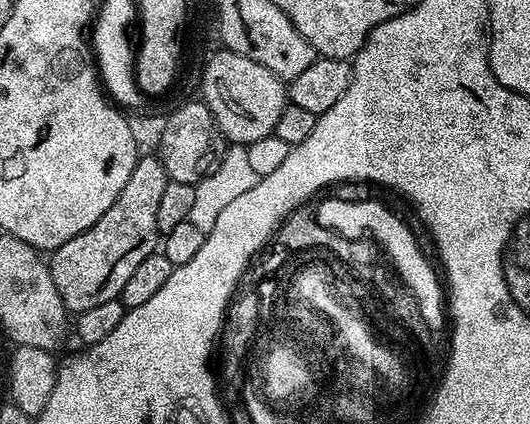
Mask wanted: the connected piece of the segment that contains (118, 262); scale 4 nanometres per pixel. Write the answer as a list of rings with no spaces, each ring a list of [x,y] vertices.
[[[143,154],[132,169],[128,185],[120,189],[120,197],[112,201],[108,213],[104,213],[104,217],[100,217],[96,225],[84,229],[84,233],[72,237],[72,241],[64,241],[64,245],[60,245],[52,252],[48,259],[52,281],[56,281],[56,289],[64,301],[67,312],[81,313],[93,309],[95,305],[104,305],[104,301],[119,298],[124,284],[139,267],[140,261],[159,250],[160,232],[156,225],[156,205],[160,205],[160,196],[164,189],[168,189],[170,183],[170,178],[166,175],[164,165],[158,160],[157,154]]]

